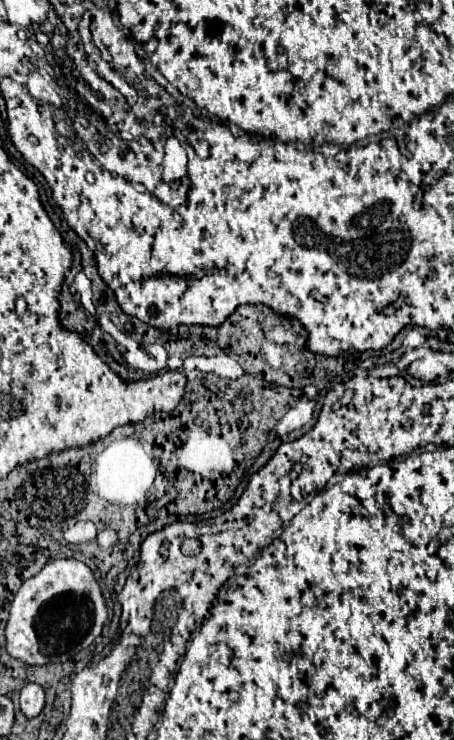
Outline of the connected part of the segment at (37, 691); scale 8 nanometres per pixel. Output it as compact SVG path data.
M28 683L20 691L20 709L26 719L34 719L44 707L44 689L36 683Z

